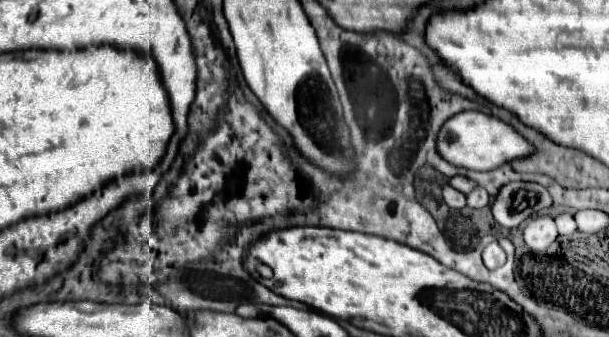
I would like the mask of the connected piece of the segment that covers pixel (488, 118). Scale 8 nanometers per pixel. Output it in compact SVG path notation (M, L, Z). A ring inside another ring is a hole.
M463 111L445 121L437 137L437 149L449 163L473 171L491 171L499 165L511 163L515 159L525 159L535 153L533 143L517 133L509 123L493 115L485 115L483 111Z

